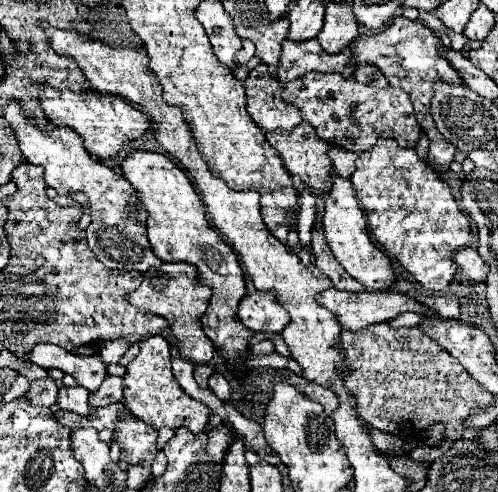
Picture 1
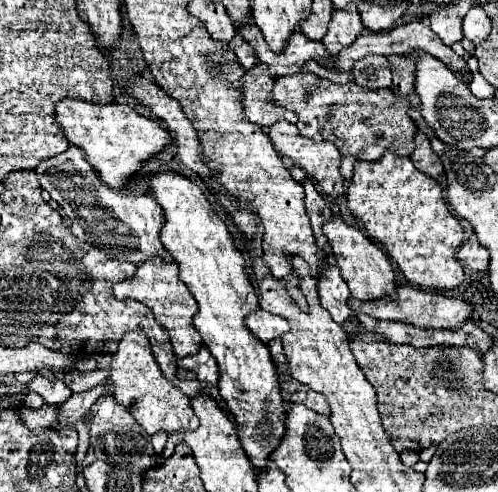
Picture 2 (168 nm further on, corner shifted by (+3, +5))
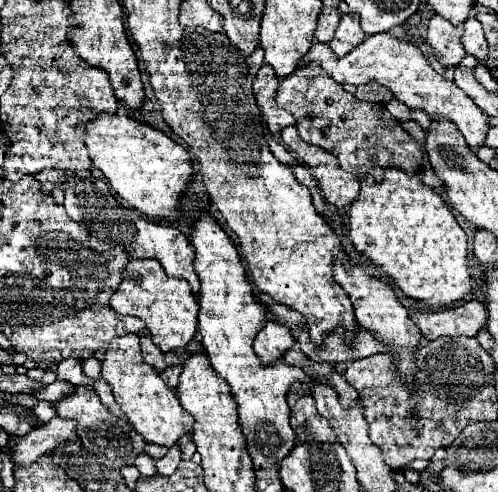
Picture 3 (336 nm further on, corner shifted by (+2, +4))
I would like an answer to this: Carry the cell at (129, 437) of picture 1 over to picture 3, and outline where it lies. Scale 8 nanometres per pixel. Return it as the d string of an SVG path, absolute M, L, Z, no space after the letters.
M77 386L73 396L65 398L61 402L55 402L55 410L63 418L77 420L77 434L81 438L81 444L85 444L85 448L105 466L113 466L113 468L121 470L123 466L135 464L137 456L145 452L143 448L147 442L143 440L143 436L137 430L133 430L131 424L117 418L109 408L105 408L93 388Z

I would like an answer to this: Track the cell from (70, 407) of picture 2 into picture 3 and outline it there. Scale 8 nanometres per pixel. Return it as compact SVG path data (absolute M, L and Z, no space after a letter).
M55 414L49 422L41 424L41 428L33 428L25 436L15 436L13 462L27 466L45 452L51 452L57 444L65 444L65 440L77 440L73 420L61 420L61 416Z

